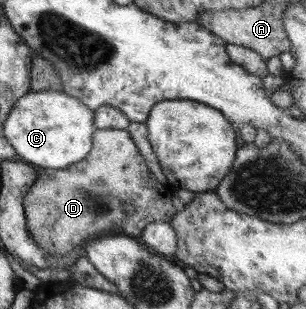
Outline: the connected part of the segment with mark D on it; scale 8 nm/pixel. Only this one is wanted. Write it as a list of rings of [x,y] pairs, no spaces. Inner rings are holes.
[[[97,129],[92,139],[93,149],[90,155],[76,165],[72,164],[66,169],[39,169],[38,176],[22,199],[30,236],[34,236],[34,242],[52,256],[68,254],[72,248],[103,235],[126,234],[139,238],[149,223],[169,222],[177,213],[172,202],[174,190],[168,184],[160,183],[150,172],[146,160],[126,130]]]

